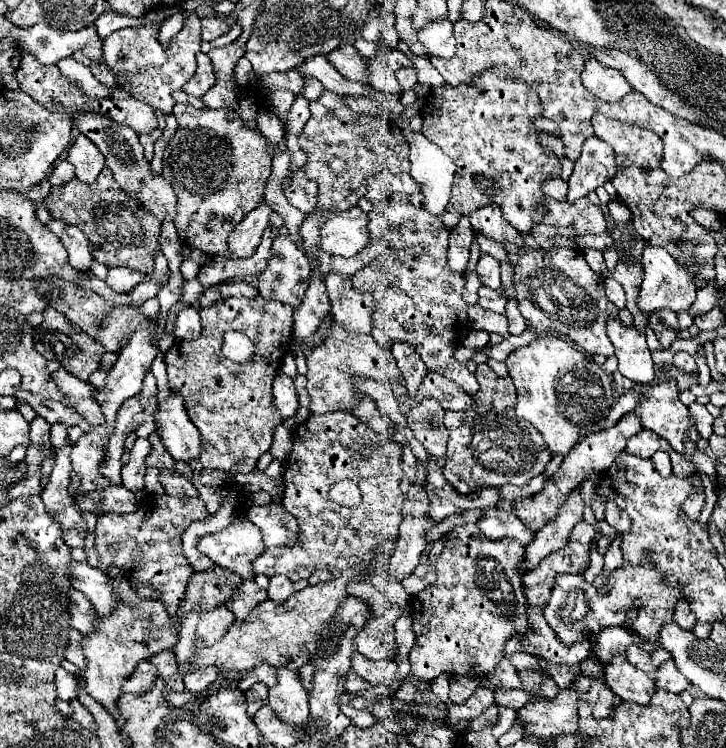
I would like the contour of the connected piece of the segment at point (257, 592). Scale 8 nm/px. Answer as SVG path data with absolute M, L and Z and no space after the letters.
M251 577L245 581L241 579L239 591L225 603L225 607L235 615L235 621L243 621L251 613L251 609L265 599L267 599L267 593L263 589L259 589L255 579Z

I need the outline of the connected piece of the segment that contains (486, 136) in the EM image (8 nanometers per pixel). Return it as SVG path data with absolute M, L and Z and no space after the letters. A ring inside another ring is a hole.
M493 65L479 75L475 75L469 83L461 83L457 87L443 85L429 93L427 105L423 115L423 135L437 143L457 165L455 181L451 187L451 205L459 211L459 215L469 215L471 211L483 207L483 205L499 205L503 209L503 217L519 231L529 233L535 223L539 223L541 213L541 183L547 177L557 177L561 173L559 159L539 143L537 133L531 125L533 117L541 117L541 103L537 93L515 75L513 69L505 65Z

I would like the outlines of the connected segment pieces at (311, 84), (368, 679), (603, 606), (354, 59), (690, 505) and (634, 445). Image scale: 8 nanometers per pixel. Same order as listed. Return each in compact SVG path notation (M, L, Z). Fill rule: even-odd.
M305 77L305 89L303 89L303 97L305 99L317 99L323 93L323 85L311 77Z
M359 653L353 655L353 659L351 659L351 669L353 669L359 677L363 677L363 681L367 683L367 689L349 692L359 693L359 697L368 700L374 700L372 699L372 685L377 685L377 683L387 683L387 685L389 685L391 679L393 679L395 673L397 673L395 661L369 661L369 659L365 659L365 657L359 655Z
M649 551L641 565L633 567L633 565L625 563L623 567L613 569L603 587L609 591L599 593L599 589L595 589L593 583L585 581L583 575L559 575L557 577L555 589L551 591L551 599L543 613L545 613L547 623L557 633L557 637L561 639L563 645L571 647L581 641L591 641L601 633L601 629L611 627L611 625L627 627L633 633L637 633L639 637L655 641L659 637L661 627L669 621L673 621L675 603L687 601L687 597L683 595L683 587L679 583L677 585L665 583L661 573L655 569L655 563L651 561ZM635 601L639 601L641 605L639 605L637 617L631 619L627 609L631 609L631 605Z
M343 43L339 45L335 51L325 55L327 61L331 61L331 65L347 79L351 81L359 81L359 83L367 83L365 81L365 59L361 59L355 51L353 45Z
M693 479L693 481L695 481L695 497L689 497L689 499L683 503L683 509L685 509L685 513L695 521L695 519L699 517L703 505L705 505L705 495L703 495L703 491L701 491L701 481L699 481L699 479Z
M641 429L627 441L625 451L639 457L651 457L655 451L671 451L671 445L667 445L667 441L663 441L657 433Z

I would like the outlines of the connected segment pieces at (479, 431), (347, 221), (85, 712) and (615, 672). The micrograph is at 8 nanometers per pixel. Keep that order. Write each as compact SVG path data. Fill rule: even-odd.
M480 364L475 371L479 379L479 395L475 395L477 407L471 411L447 411L445 413L445 427L449 431L449 445L447 445L447 463L443 467L445 479L463 495L477 491L479 487L501 487L505 483L511 485L525 485L537 473L545 471L545 465L551 461L551 451L543 437L525 437L525 421L515 415L515 385L510 376L501 379L495 371L487 365Z
M359 207L329 215L329 219L321 225L321 249L329 255L341 257L359 253L371 241L367 223L369 217Z
M75 699L75 701L71 701L71 707L73 707L73 719L81 725L81 727L85 727L85 729L91 729L91 731L97 731L97 725L95 725L95 719L93 719L93 715L89 713L89 709L87 707L83 707L81 703L79 703L79 699Z
M617 655L611 663L607 663L605 679L609 689L623 701L647 705L647 699L655 693L655 677L629 665L623 655Z

